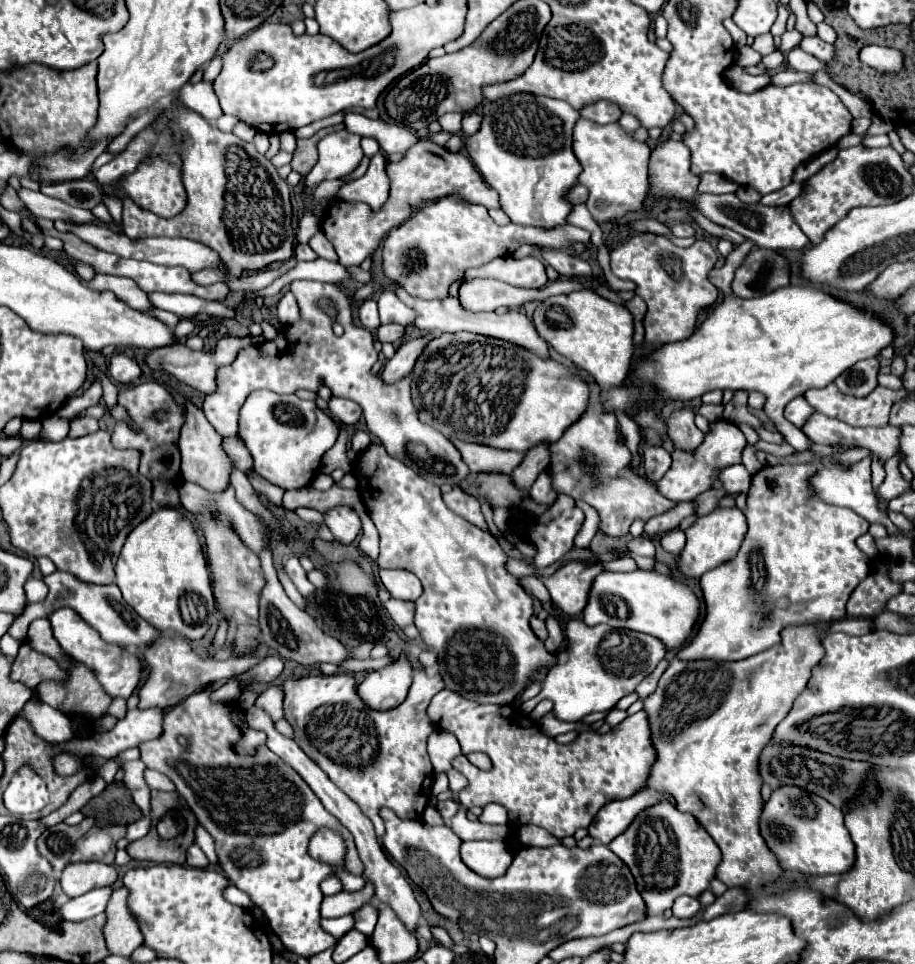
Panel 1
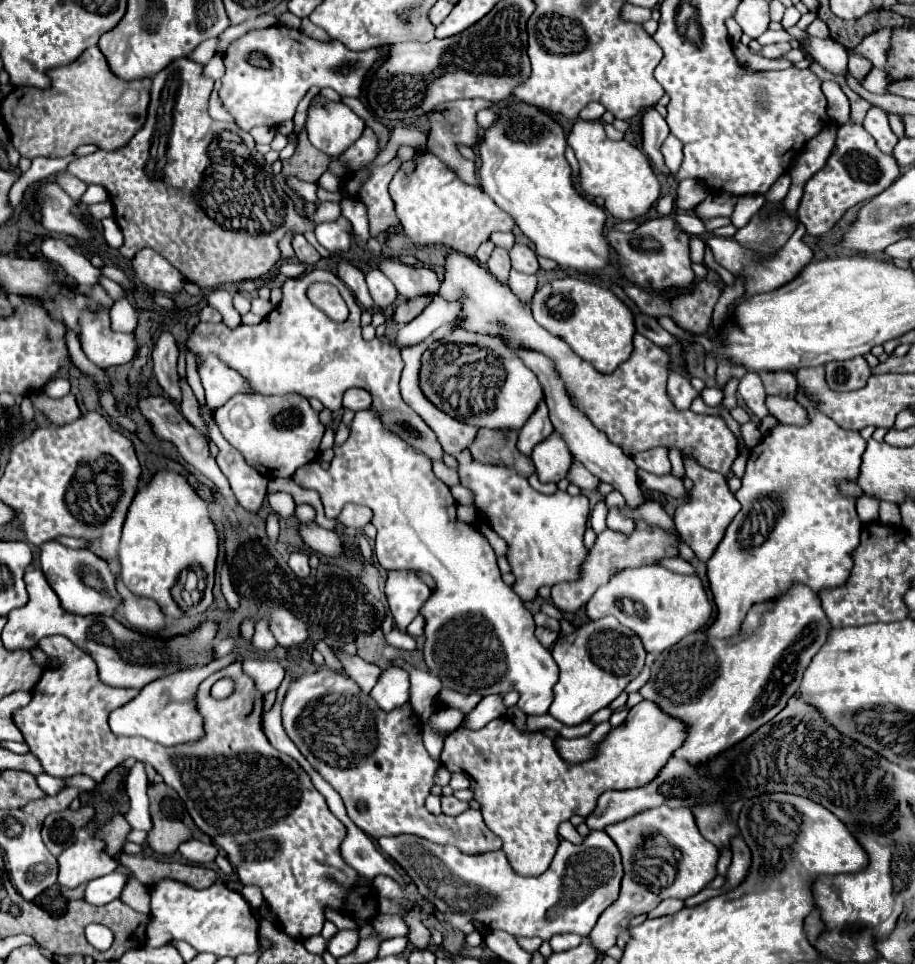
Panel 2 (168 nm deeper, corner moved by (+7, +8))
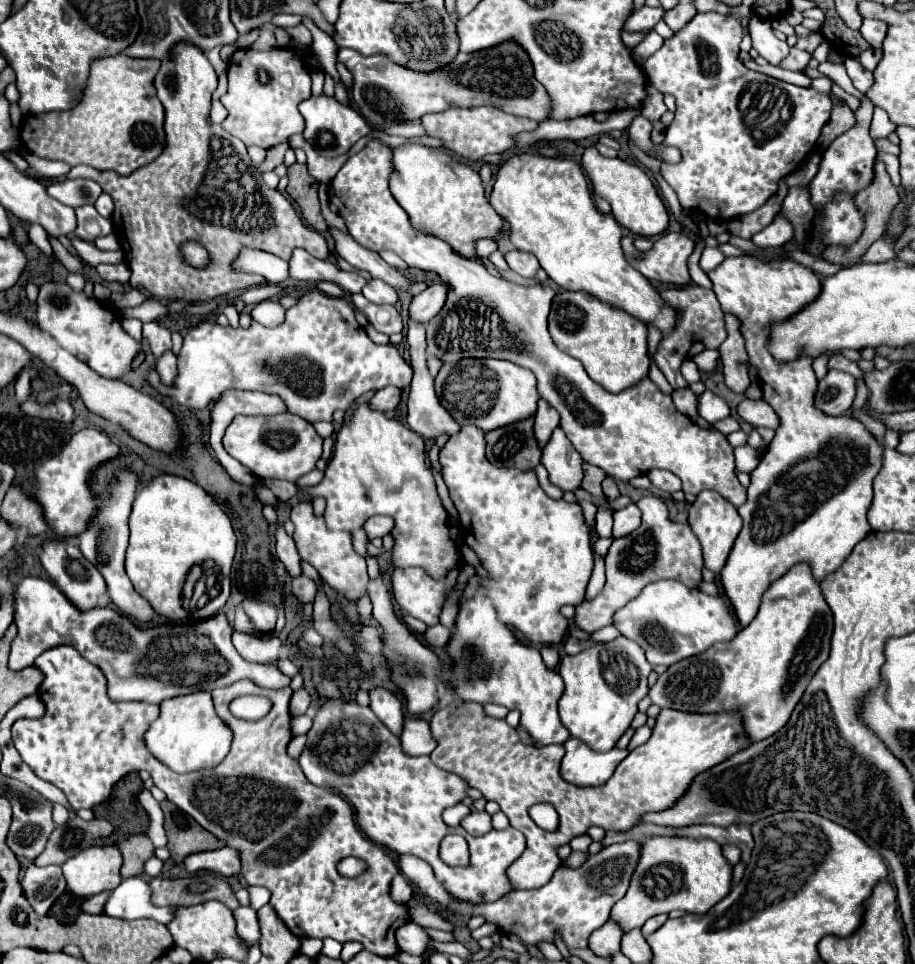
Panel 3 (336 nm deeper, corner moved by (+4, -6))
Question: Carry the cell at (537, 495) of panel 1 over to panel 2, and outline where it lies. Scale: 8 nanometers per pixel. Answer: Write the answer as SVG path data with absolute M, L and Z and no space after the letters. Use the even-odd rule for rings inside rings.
M555 431L551 433L551 437L547 437L547 441L541 441L539 445L535 445L531 457L539 473L539 479L545 483L549 481L559 483L561 479L565 479L567 469L571 469L571 461L573 461L573 455L567 443Z

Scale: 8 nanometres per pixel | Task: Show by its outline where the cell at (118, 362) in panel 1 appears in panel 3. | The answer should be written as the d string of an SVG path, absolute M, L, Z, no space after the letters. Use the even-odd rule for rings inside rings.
M52 281L52 283L44 283L40 287L36 313L38 313L38 325L44 331L48 331L62 349L66 349L74 357L82 359L90 369L94 369L98 375L102 375L106 379L120 379L122 375L126 375L132 369L132 361L142 351L142 343L124 333L124 329L120 325L120 315L112 313L108 309L108 305L102 305L96 299L88 299L84 293L74 293L64 281Z

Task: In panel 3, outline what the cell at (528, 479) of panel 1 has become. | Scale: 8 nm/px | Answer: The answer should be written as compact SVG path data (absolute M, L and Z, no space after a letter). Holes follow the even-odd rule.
M540 399L538 403L538 411L534 415L534 437L538 439L538 445L544 447L552 435L552 431L558 427L558 411L554 411L554 407L550 407L544 399Z

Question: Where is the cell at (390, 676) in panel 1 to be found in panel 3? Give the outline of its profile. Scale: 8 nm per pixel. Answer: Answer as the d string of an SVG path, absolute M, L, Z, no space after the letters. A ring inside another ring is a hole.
M404 717L400 741L402 741L402 749L408 755L430 755L430 751L434 751L436 747L428 721L414 717Z

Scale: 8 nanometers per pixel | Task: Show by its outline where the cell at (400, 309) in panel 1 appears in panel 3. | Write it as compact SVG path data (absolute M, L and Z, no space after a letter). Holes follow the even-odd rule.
M380 279L368 281L368 285L362 289L362 295L364 295L368 301L376 303L376 305L384 305L384 303L394 305L394 303L398 301L396 291L390 289L390 287L386 287L386 283L382 283Z

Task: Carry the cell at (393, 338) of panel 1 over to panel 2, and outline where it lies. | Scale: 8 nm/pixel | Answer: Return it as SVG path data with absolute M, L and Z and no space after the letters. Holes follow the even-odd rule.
M415 297L415 301L403 301L403 303L395 309L393 319L395 319L397 323L409 323L409 321L413 321L433 299L435 299L435 297Z

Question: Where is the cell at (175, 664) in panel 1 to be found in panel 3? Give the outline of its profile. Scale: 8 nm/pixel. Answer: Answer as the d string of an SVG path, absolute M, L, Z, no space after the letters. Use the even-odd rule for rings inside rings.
M122 471L118 475L118 483L114 485L112 499L102 505L102 511L98 513L98 519L94 519L94 523L90 523L90 527L78 537L78 541L80 541L78 547L80 547L82 555L106 579L108 595L114 601L114 607L120 613L124 613L130 619L134 619L138 627L146 627L154 619L154 609L150 607L150 603L144 597L140 597L134 591L134 587L132 587L132 583L130 583L130 579L128 579L128 575L124 571L124 555L126 555L126 547L128 547L128 515L130 515L130 507L132 507L134 495L136 495L136 477L132 473Z

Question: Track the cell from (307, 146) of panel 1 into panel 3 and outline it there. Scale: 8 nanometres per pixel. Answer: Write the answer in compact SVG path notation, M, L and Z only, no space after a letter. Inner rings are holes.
M294 163L288 167L288 187L286 193L298 203L302 217L306 223L324 233L328 229L324 217L320 215L320 201L318 201L318 181L308 173L308 165Z

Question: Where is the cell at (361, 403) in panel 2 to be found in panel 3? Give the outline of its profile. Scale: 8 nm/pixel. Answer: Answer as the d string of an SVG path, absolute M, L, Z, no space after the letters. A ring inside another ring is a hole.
M384 387L382 391L376 391L374 397L368 401L368 405L380 413L394 411L398 403L400 403L400 391L396 387Z

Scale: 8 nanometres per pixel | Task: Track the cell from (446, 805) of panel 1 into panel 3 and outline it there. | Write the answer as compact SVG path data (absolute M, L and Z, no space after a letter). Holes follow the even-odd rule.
M472 809L472 813L462 819L460 827L462 827L464 831L468 831L470 835L484 835L484 833L488 833L488 831L492 829L492 827L490 827L490 815L484 813L484 811L480 813L480 811Z

